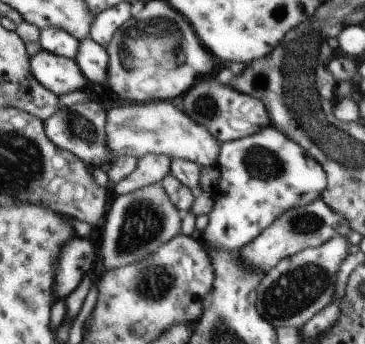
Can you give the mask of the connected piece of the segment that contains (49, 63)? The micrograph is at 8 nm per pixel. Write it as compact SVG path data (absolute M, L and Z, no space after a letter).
M46 49L33 53L33 72L48 89L59 96L84 89L89 80L78 60Z

